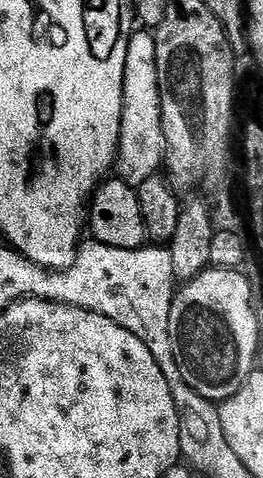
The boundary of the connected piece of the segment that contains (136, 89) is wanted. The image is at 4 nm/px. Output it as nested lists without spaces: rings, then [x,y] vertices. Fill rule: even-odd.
[[[139,30],[133,33],[132,39],[127,40],[124,108],[120,122],[120,144],[116,146],[114,160],[115,174],[125,181],[148,179],[157,174],[165,160],[163,123],[160,120],[160,86],[156,68],[156,36],[147,30]]]

